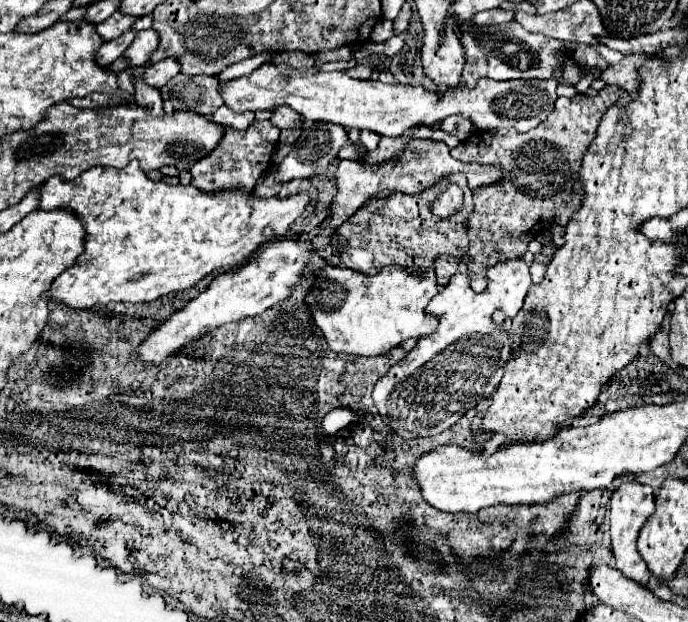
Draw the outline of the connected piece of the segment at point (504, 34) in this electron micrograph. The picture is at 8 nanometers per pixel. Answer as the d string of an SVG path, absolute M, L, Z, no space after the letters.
M463 24L461 28L461 42L465 46L465 68L463 68L463 84L467 88L475 88L479 78L491 80L513 80L513 78L549 78L553 76L553 68L561 66L563 76L561 82L577 84L589 70L583 66L575 66L575 70L565 70L565 66L557 60L565 56L565 46L559 40L553 40L543 34L529 34L517 24L507 24L505 28L491 26L491 28L469 28Z

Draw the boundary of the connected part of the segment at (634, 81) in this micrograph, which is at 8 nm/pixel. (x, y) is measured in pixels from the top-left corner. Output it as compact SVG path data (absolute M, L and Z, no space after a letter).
M641 54L625 56L619 64L613 64L607 70L603 70L601 80L605 84L615 84L615 86L627 90L631 96L635 96L635 92L639 92L639 74L637 74L639 64L643 64Z

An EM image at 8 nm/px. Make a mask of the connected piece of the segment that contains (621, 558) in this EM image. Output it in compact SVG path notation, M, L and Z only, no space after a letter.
M625 482L611 496L611 542L613 542L615 568L621 570L623 576L635 580L641 586L647 586L651 572L649 572L645 560L641 558L635 542L637 542L639 530L643 528L645 520L653 514L653 510L655 510L655 498L653 498L651 486L641 486L641 484L635 484L635 482Z

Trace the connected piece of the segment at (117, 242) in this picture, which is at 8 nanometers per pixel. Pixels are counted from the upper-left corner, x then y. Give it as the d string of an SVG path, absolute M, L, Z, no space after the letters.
M131 160L123 170L93 166L75 180L63 182L59 176L51 176L41 186L39 210L71 208L81 218L85 228L85 250L77 262L61 272L43 298L65 304L73 310L89 310L93 306L107 306L109 302L153 302L171 292L183 292L195 286L201 278L219 268L237 268L249 264L267 240L281 238L289 226L303 214L309 204L309 194L297 194L291 198L253 198L241 190L207 194L195 186L167 186L163 182L149 180L139 168L137 160Z

